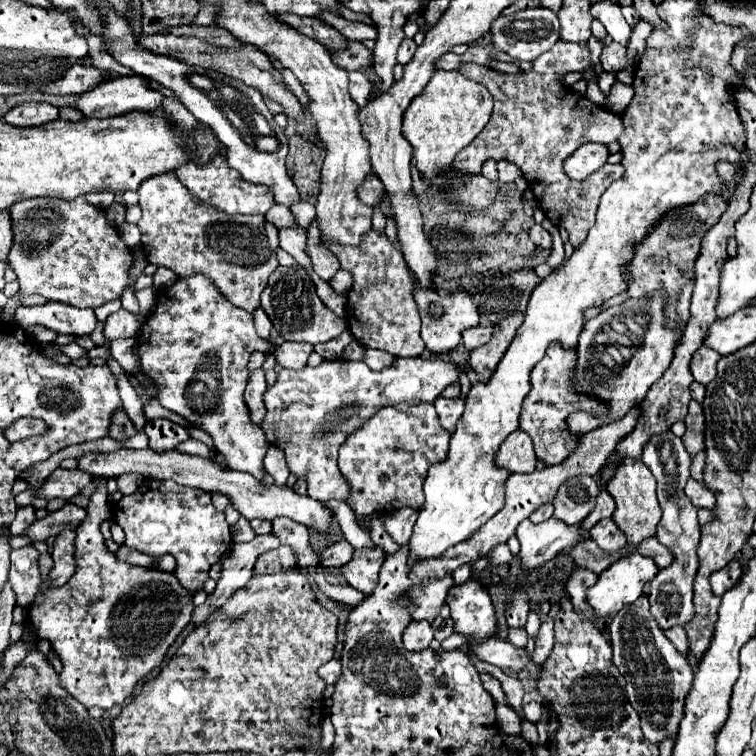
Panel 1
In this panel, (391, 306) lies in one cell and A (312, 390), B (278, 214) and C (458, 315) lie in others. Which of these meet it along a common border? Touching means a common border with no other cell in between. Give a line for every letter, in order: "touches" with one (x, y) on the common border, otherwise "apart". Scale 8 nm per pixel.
A: touches (408, 357)
B: apart
C: touches (420, 318)

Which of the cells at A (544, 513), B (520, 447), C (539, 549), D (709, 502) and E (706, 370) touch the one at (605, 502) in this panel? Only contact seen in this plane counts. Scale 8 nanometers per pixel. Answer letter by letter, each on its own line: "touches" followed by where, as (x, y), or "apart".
A: apart
B: apart
C: touches (581, 531)
D: apart
E: apart

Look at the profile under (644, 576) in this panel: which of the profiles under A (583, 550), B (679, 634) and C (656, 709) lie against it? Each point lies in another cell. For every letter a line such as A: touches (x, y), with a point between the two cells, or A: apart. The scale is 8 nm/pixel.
A: touches (609, 565)
B: apart
C: touches (626, 605)

